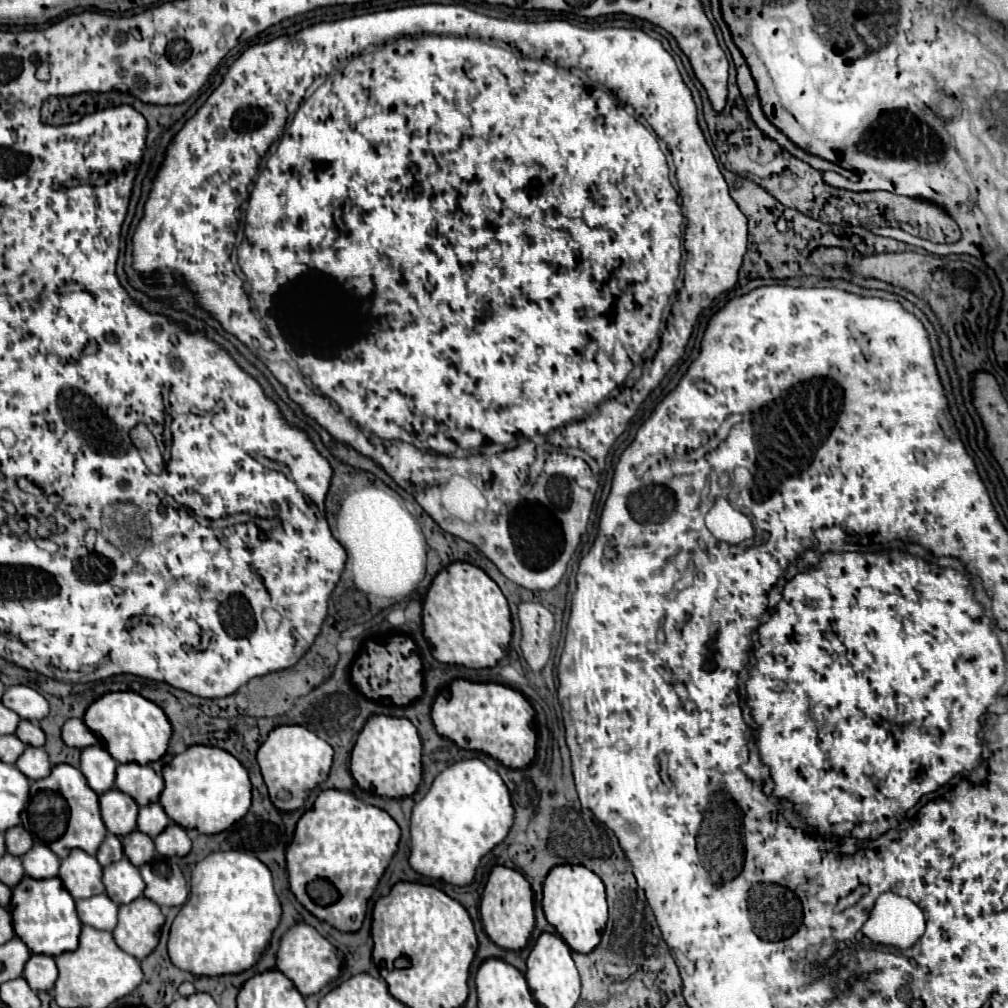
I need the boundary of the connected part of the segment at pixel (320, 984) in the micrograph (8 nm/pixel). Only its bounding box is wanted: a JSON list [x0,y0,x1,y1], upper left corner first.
[276,922,342,996]

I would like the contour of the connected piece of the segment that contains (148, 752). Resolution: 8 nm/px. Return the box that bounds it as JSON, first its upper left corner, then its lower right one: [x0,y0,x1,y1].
[84,692,172,764]

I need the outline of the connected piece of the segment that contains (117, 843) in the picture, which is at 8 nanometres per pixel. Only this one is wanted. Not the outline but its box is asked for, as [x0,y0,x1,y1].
[96,834,124,866]

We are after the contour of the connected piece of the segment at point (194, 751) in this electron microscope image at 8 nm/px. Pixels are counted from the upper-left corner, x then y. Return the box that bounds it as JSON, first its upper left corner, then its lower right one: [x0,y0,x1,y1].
[160,746,252,834]

